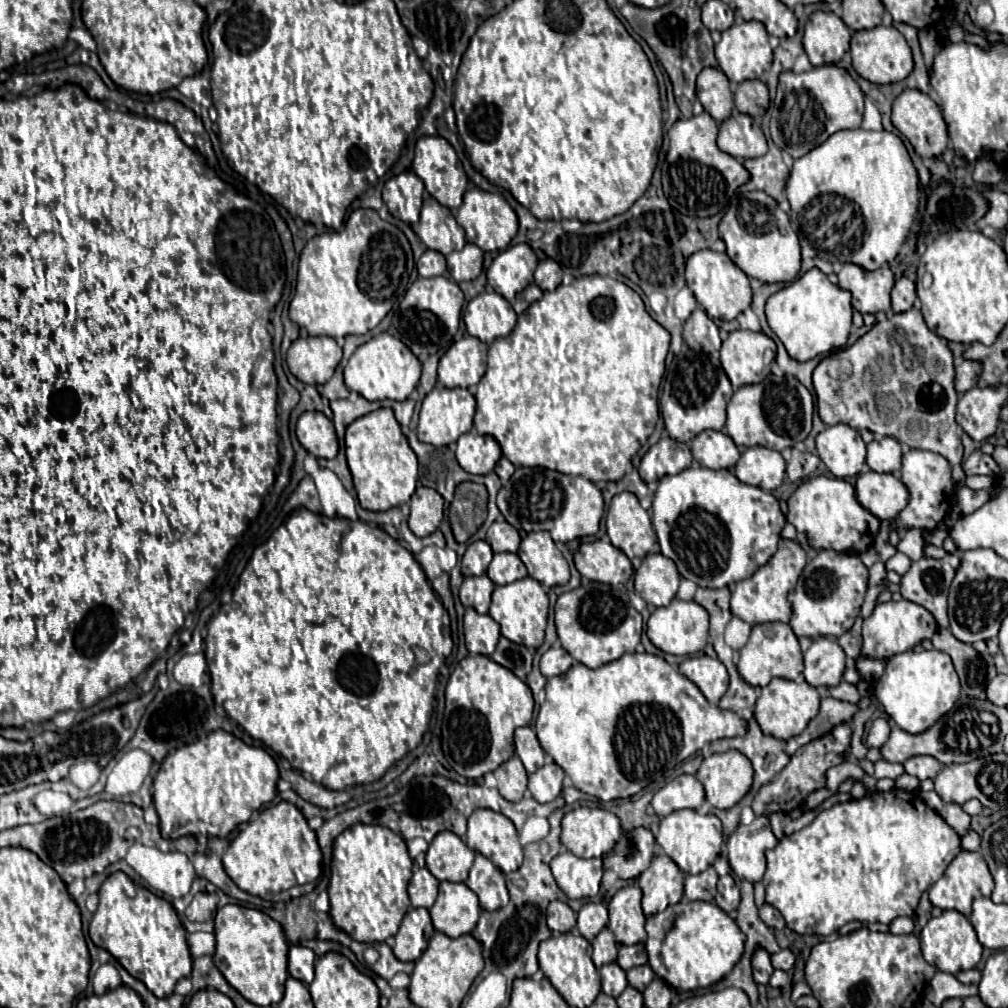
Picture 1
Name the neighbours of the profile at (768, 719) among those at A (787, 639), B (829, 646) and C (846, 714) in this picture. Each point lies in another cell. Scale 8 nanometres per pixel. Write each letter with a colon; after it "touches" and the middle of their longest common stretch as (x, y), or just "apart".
A: touches (782, 679)
B: touches (807, 682)
C: touches (810, 721)

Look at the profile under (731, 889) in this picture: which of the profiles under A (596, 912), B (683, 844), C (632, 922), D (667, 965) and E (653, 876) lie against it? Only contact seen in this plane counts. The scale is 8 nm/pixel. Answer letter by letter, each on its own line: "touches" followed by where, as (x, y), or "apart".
A: apart
B: touches (717, 858)
C: apart
D: touches (719, 907)
E: apart

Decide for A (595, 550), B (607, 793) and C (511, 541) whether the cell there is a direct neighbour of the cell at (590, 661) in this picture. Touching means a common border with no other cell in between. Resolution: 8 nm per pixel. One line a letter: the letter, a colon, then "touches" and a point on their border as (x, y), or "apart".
A: touches (604, 583)
B: touches (605, 663)
C: apart

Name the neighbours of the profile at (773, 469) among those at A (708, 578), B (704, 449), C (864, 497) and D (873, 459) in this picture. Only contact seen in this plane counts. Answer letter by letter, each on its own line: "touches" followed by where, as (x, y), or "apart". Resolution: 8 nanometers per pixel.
A: touches (749, 483)
B: touches (737, 459)
C: apart
D: apart

